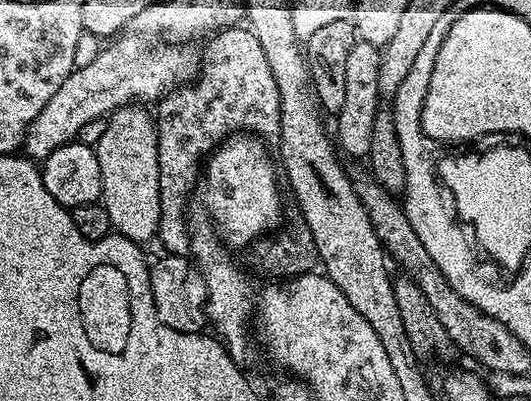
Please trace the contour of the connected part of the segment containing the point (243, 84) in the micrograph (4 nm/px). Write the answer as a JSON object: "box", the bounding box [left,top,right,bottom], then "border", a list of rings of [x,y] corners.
{"box":[154,26,280,254],"border":[[[247,26],[221,28],[210,39],[198,56],[200,77],[193,84],[185,82],[173,88],[154,108],[160,171],[158,241],[168,254],[189,251],[186,209],[208,157],[229,136],[251,134],[256,138],[276,138],[280,134],[278,84],[252,29]]]}

